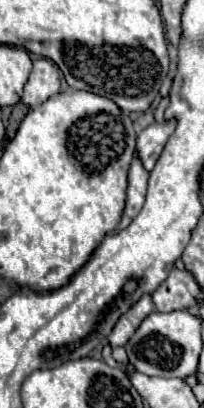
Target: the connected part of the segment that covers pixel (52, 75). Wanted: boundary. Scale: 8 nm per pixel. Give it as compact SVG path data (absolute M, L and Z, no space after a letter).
M50 59L33 60L30 79L24 87L22 103L36 107L61 91L60 71Z

